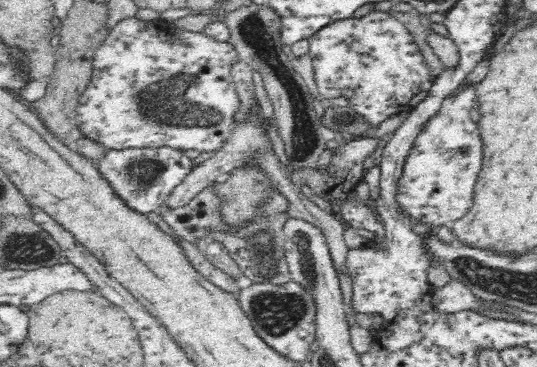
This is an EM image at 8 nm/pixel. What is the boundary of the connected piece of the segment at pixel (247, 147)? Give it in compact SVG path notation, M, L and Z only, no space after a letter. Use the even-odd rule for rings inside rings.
M251 119L250 123L240 124L234 127L231 136L224 142L222 147L214 153L212 158L205 160L203 164L194 168L185 178L181 184L178 184L168 196L165 204L169 209L178 209L184 207L192 198L195 198L204 188L209 187L215 180L222 178L225 174L241 167L248 159L257 155L257 161L261 163L261 167L268 174L272 180L272 185L278 193L278 197L282 201L287 202L288 208L286 210L290 217L301 218L314 224L317 228L323 231L326 236L331 258L333 259L336 271L340 274L347 274L346 270L346 256L350 248L344 239L345 223L341 220L337 213L328 214L325 210L321 210L319 206L315 205L309 198L302 195L301 188L295 184L291 178L291 170L280 162L278 156L272 149L270 139L265 137L263 129L259 127L259 123L255 123L255 119Z

